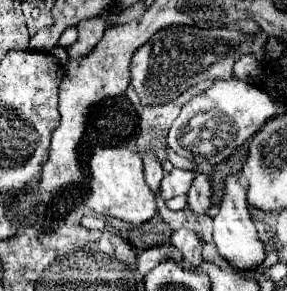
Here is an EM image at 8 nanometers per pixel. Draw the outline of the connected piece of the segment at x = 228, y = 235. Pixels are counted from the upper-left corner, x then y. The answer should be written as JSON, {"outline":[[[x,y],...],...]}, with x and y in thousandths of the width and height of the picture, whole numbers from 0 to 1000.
{"outline":[[[794,598],[780,619],[780,667],[760,694],[760,735],[746,742],[746,832],[760,845],[767,880],[808,900],[829,928],[899,914],[920,893],[920,838],[899,825],[892,784],[857,701],[857,646],[836,632],[829,598]]]}

